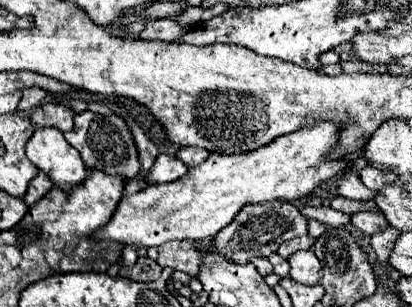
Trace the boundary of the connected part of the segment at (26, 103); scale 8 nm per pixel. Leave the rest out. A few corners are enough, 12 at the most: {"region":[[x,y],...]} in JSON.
{"region":[[38,88],[22,90],[18,112],[38,106],[46,92]]}

